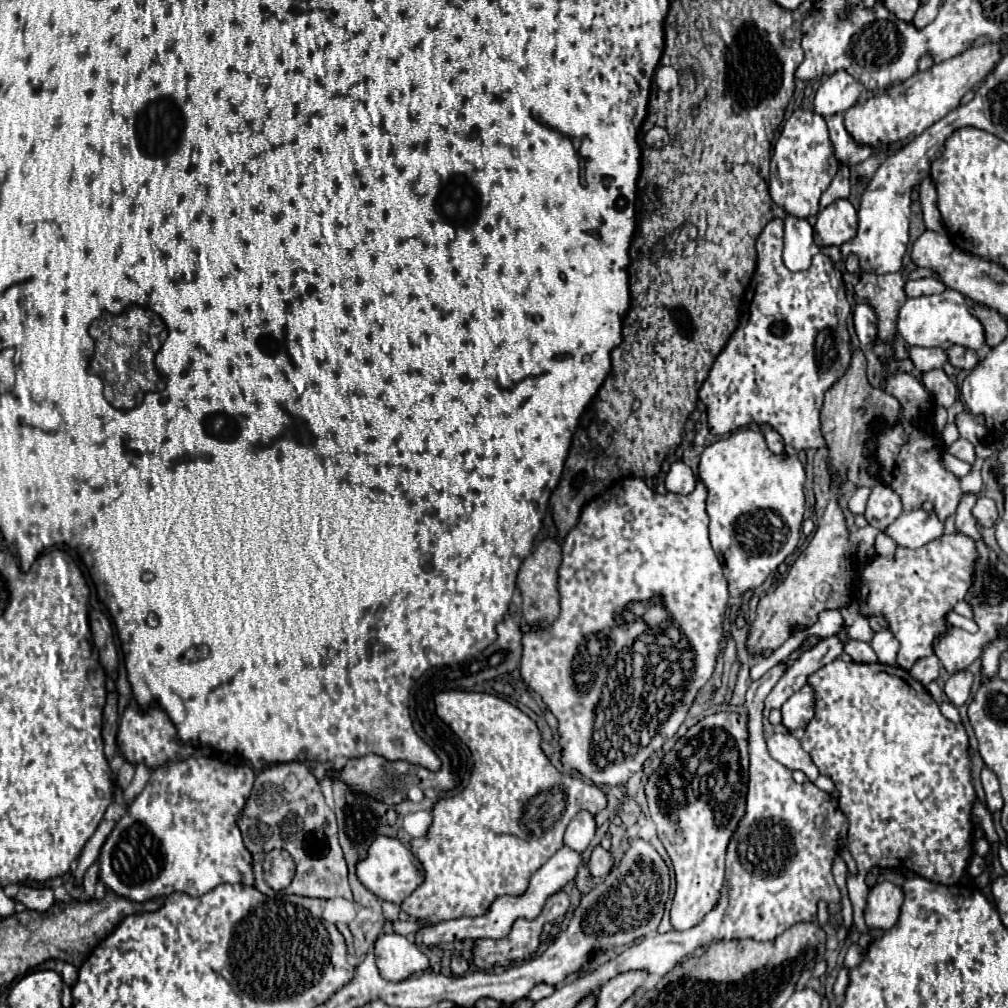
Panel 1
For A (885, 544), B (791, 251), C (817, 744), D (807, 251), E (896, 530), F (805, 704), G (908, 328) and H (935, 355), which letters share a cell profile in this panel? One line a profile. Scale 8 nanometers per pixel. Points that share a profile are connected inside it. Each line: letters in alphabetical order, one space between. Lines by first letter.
A
B D
C
E
F
G
H

